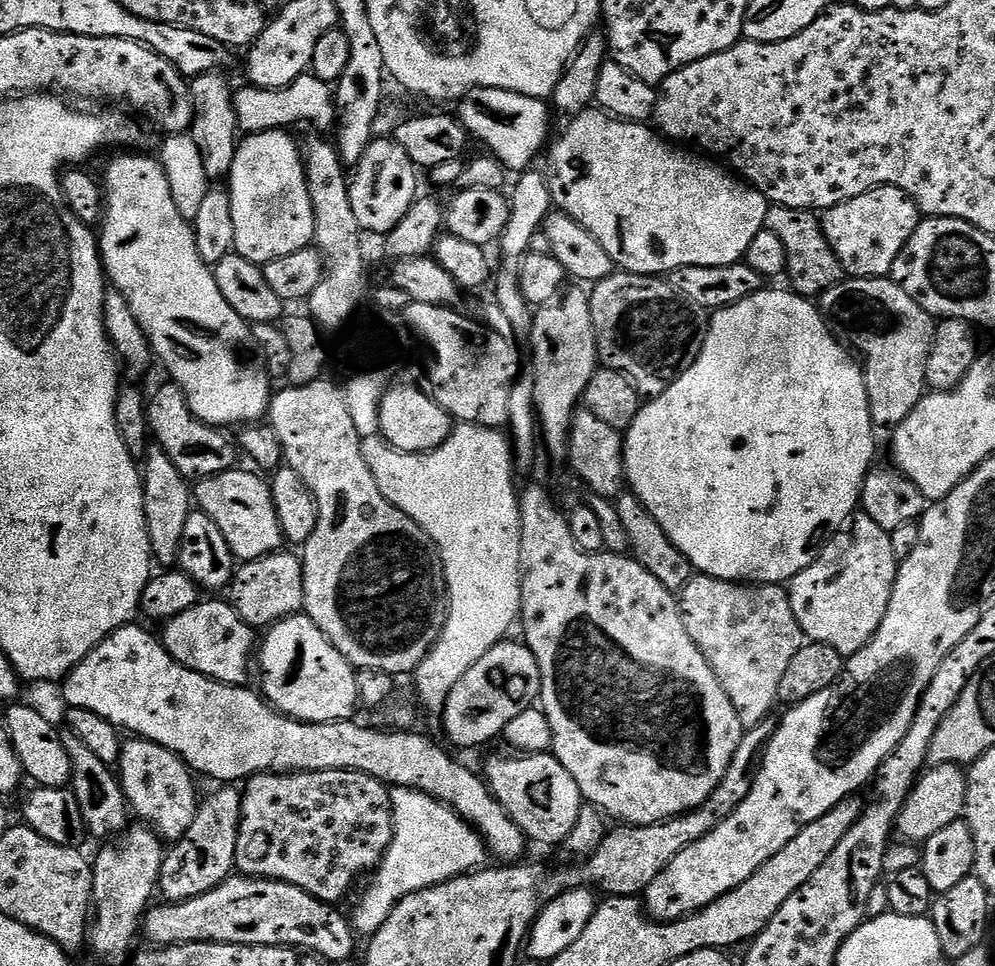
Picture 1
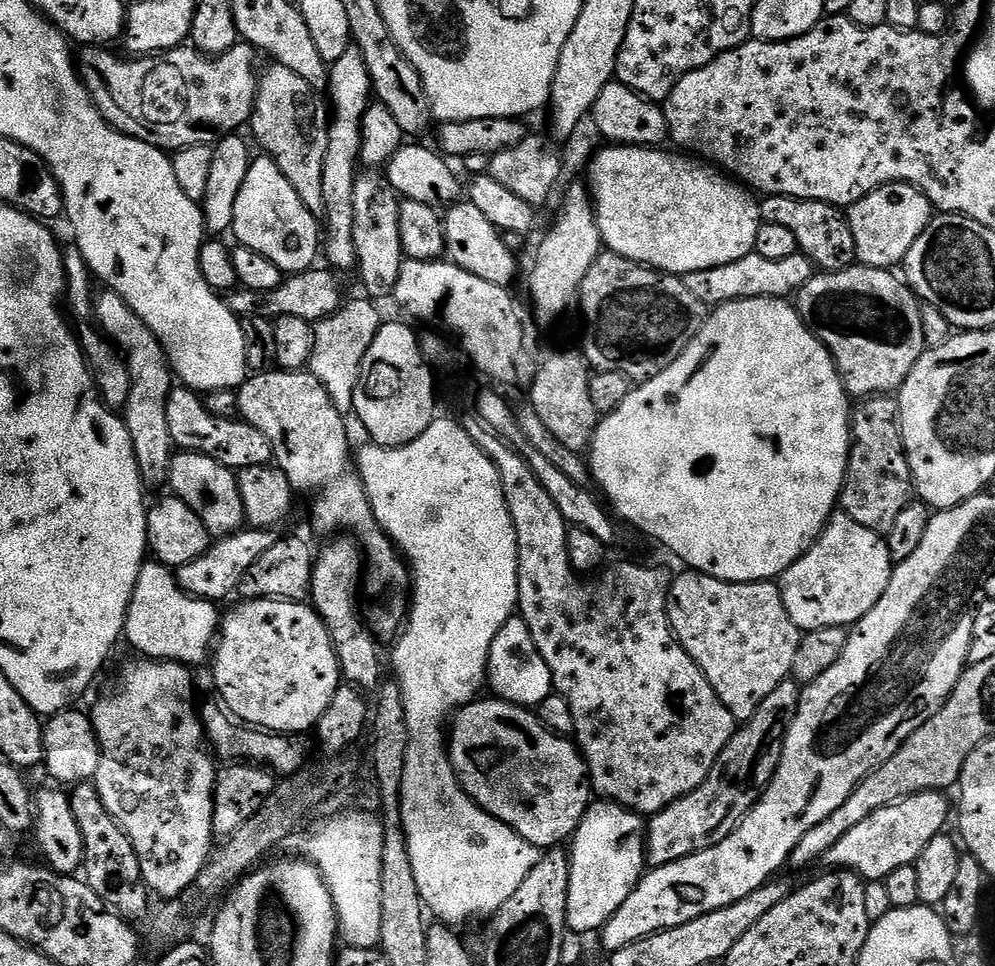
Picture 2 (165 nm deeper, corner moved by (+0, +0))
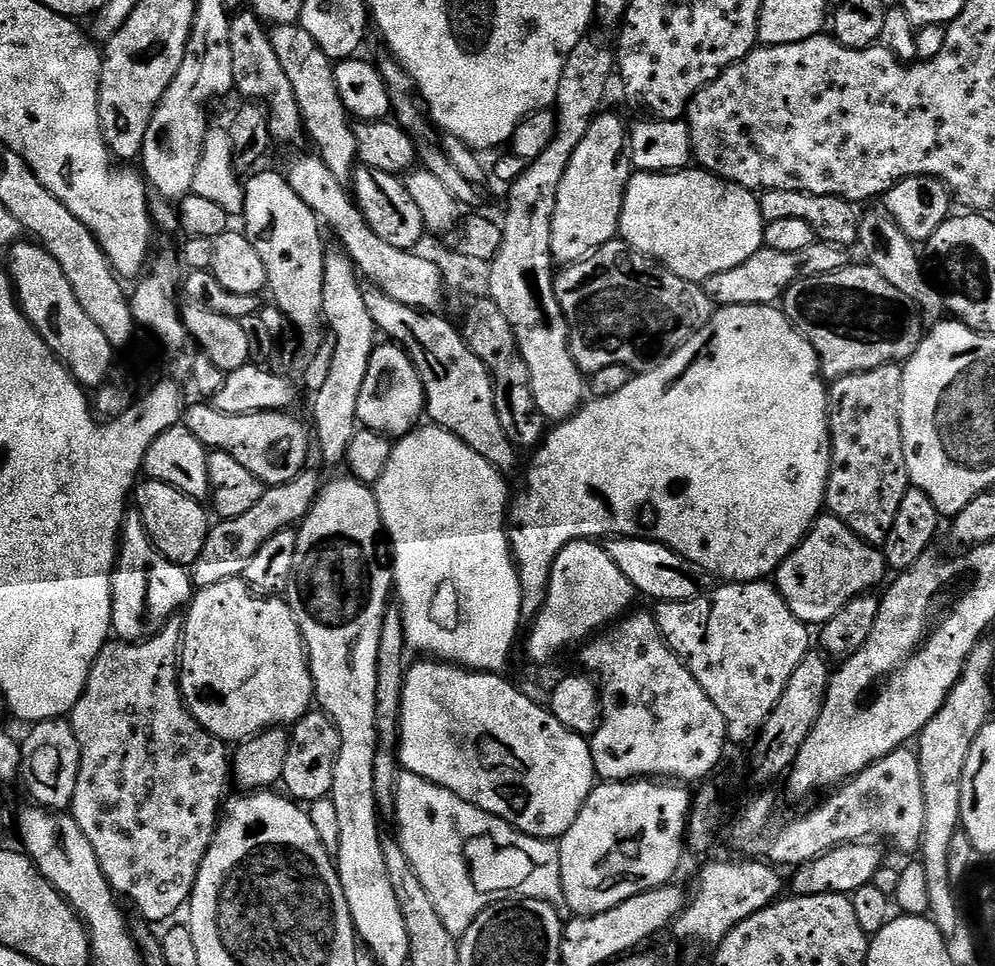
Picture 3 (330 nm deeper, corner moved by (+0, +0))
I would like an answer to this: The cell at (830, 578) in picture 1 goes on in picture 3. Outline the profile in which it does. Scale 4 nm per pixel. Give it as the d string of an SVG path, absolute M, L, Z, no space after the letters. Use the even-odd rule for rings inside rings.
M821 514L803 542L780 563L774 573L774 583L786 606L790 606L803 624L823 626L846 602L871 593L884 572L884 553L877 545L858 538L837 516Z

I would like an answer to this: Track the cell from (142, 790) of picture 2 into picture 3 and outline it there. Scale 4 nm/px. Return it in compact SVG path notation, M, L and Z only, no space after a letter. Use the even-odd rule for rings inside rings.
M173 618L154 636L143 642L109 642L98 654L96 664L90 670L84 693L72 707L70 723L74 730L74 738L78 738L80 747L80 769L78 782L74 786L74 798L70 805L70 814L78 822L82 834L90 838L90 846L94 846L94 854L98 854L98 862L102 874L117 897L129 900L143 919L168 920L176 911L183 909L191 901L192 891L198 878L198 870L210 850L212 840L216 837L218 821L222 816L222 805L225 803L224 787L230 784L230 748L225 741L214 734L204 731L204 727L192 716L192 711L184 703L184 695L180 692L180 649L184 638L184 626L179 619Z

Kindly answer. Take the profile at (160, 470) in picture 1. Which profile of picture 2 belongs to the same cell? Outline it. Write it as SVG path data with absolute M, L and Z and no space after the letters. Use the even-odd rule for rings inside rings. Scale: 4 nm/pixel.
M104 290L104 293L96 296L94 320L99 331L116 345L120 355L128 363L130 394L122 409L122 419L134 442L140 477L149 489L163 489L168 483L174 455L170 422L167 418L168 396L174 387L174 373L168 357L164 355L160 340L148 329L146 322L142 322L142 318L138 318L138 314L130 310L130 306L117 292Z

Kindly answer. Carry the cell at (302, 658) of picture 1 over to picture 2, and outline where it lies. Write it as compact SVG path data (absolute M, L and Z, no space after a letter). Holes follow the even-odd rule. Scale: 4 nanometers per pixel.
M244 600L237 608L225 611L222 616L222 623L218 633L218 643L214 648L214 659L212 664L212 680L216 683L216 688L220 691L219 699L223 707L237 721L245 725L261 729L265 732L275 732L277 734L300 734L296 732L311 733L315 729L317 722L326 714L326 706L330 706L330 698L334 698L336 691L340 689L342 683L342 673L340 671L340 660L336 657L336 647L332 645L332 636L328 633L328 627L324 620L312 607L311 603L299 600Z

